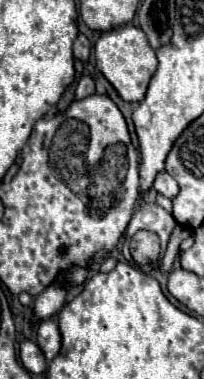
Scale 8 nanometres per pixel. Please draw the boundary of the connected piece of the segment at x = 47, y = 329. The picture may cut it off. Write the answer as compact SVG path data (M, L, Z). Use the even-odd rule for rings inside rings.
M45 320L41 322L39 330L37 330L37 344L41 346L45 358L51 362L59 350L61 350L61 334L59 334L59 328L53 320Z

